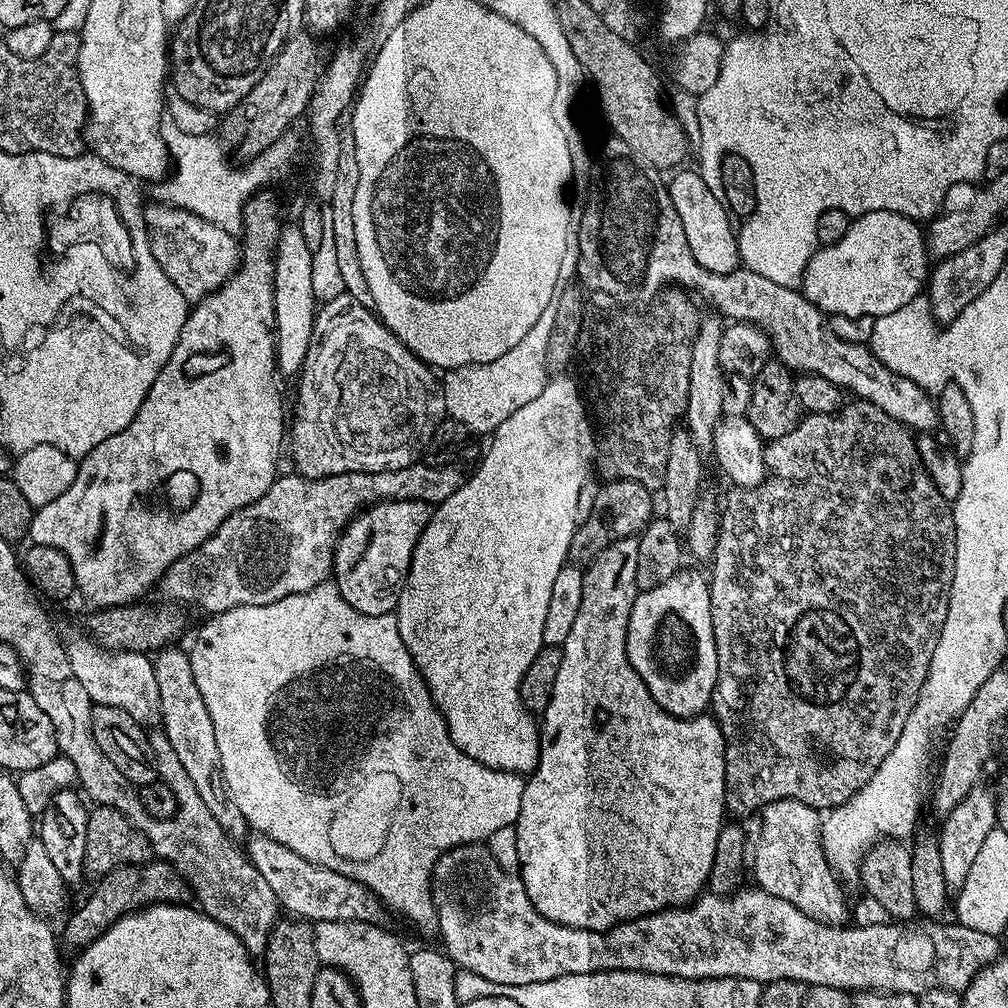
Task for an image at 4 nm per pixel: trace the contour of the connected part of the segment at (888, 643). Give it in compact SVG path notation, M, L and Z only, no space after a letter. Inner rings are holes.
M856 398L851 402L845 403L837 413L821 410L821 412L814 413L813 416L805 415L796 425L796 428L790 430L790 434L782 434L782 438L771 441L765 447L764 461L772 472L776 471L776 476L769 475L756 488L737 487L732 490L728 496L728 505L725 508L723 505L718 516L716 549L710 557L712 572L710 571L710 583L708 585L710 590L710 618L714 626L714 646L718 654L718 678L714 686L710 712L716 721L716 725L722 730L722 738L724 739L724 757L726 758L724 807L731 815L733 812L736 816L742 816L741 818L751 817L753 814L759 813L765 804L773 804L781 798L802 798L806 806L817 810L831 810L842 806L859 788L866 786L878 770L878 766L882 766L882 762L886 762L886 754L890 754L890 750L894 750L898 737L902 735L902 726L906 726L906 718L910 718L910 710L914 710L916 700L920 697L920 691L928 677L930 662L934 658L934 650L938 646L938 638L942 634L942 626L946 622L946 610L950 602L950 590L954 582L954 566L956 565L956 527L952 517L952 504L938 492L931 474L927 472L926 466L920 460L917 437L897 420L890 418L890 414L886 414L886 410L878 410L878 406L874 406L868 400ZM815 744L820 748L825 748L833 756L832 768L820 764L819 758L812 753L812 747Z

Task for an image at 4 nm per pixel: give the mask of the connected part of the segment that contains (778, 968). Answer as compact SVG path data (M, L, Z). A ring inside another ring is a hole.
M487 843L463 844L457 848L443 852L440 856L439 867L432 874L432 903L438 909L438 925L440 924L440 936L444 939L443 951L447 957L461 969L473 972L481 976L484 982L498 982L506 986L526 986L530 982L550 982L550 978L562 978L566 974L590 974L591 972L649 972L650 974L662 974L663 976L677 976L687 980L709 980L710 978L722 978L733 976L739 980L756 980L761 986L766 986L771 980L800 980L803 984L825 984L845 990L859 990L860 992L901 992L907 996L921 997L925 992L935 988L945 988L951 992L963 993L970 986L970 982L979 974L987 964L993 964L1002 955L1002 949L995 935L980 933L959 922L952 924L940 924L936 918L913 918L907 922L889 922L882 925L872 926L833 926L820 924L814 918L802 914L798 906L786 902L786 898L778 898L769 892L763 892L759 886L741 887L739 892L730 896L713 896L701 894L691 904L682 908L663 908L660 912L651 912L642 918L625 920L623 924L615 924L612 928L606 928L602 932L595 932L593 928L567 928L561 924L550 922L534 910L530 898L526 894L526 886L520 881L515 871L508 871L495 861Z

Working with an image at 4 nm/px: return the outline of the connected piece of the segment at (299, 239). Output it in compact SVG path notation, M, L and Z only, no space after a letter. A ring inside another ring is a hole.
M285 223L276 243L274 266L274 310L276 311L276 366L281 377L299 377L306 362L306 350L310 350L312 327L316 321L318 301L313 289L311 260L313 252L306 246L299 223Z

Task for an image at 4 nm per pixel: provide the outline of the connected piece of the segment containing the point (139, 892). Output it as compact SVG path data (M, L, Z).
M153 858L146 864L127 864L110 870L95 881L96 889L88 896L88 901L64 924L62 944L65 949L79 950L92 944L114 920L133 912L152 907L153 904L175 904L184 906L189 903L190 889L184 875L166 861Z

